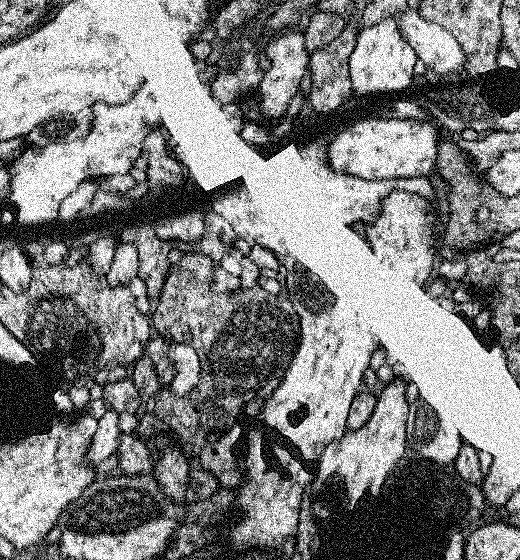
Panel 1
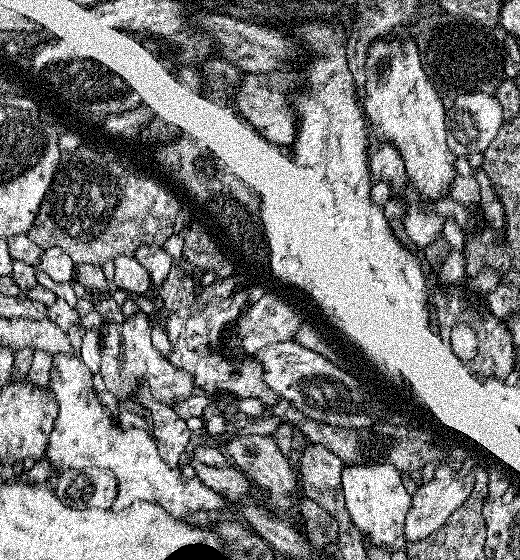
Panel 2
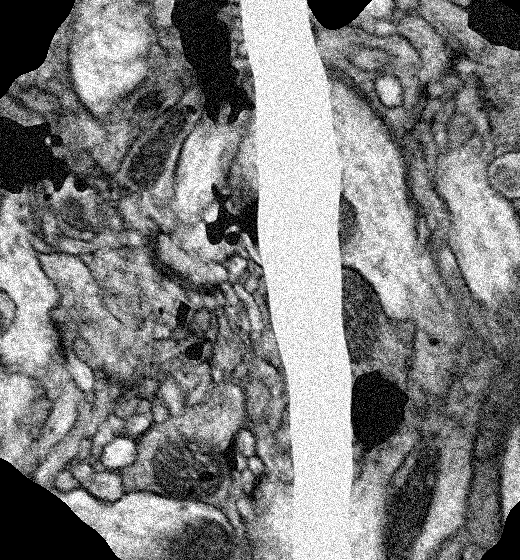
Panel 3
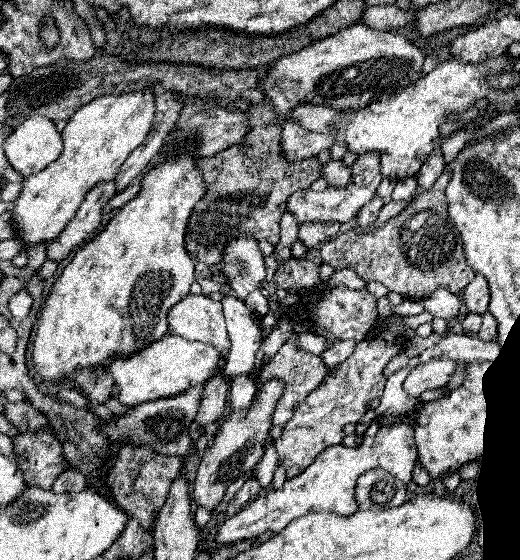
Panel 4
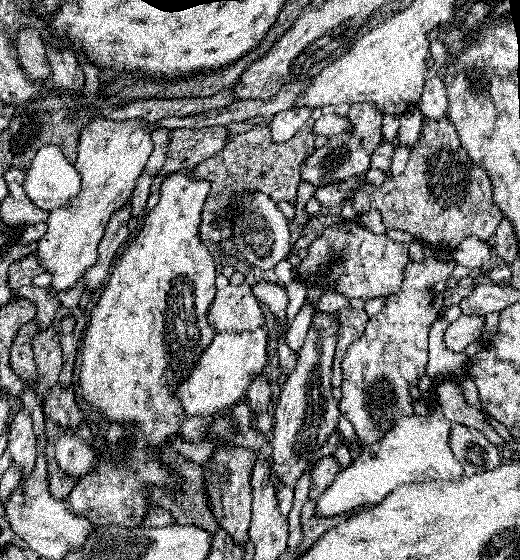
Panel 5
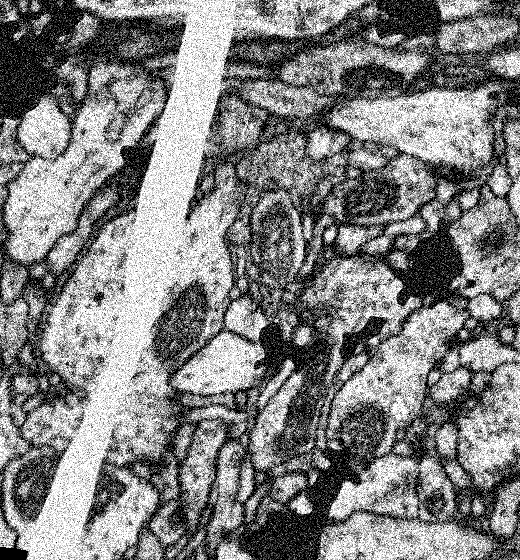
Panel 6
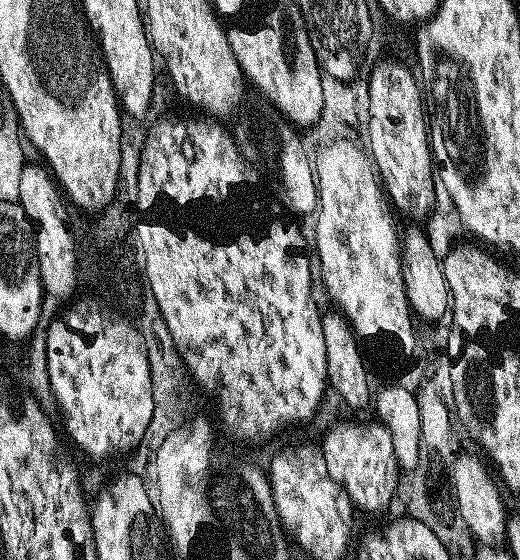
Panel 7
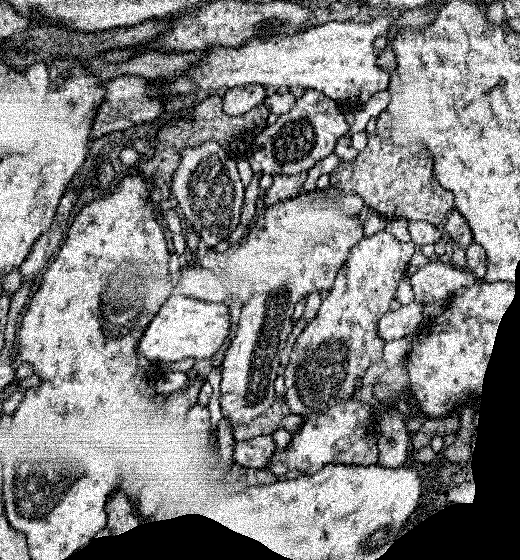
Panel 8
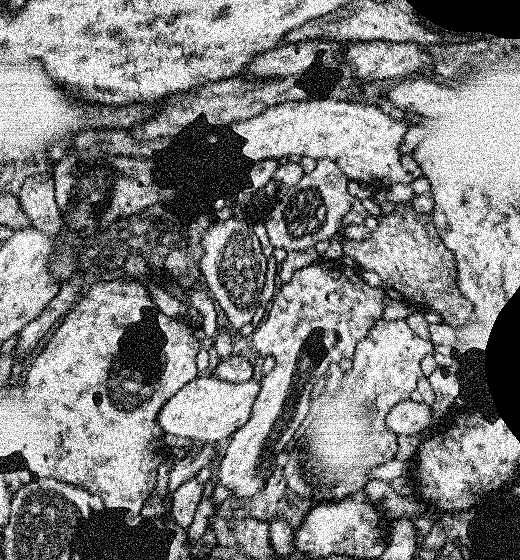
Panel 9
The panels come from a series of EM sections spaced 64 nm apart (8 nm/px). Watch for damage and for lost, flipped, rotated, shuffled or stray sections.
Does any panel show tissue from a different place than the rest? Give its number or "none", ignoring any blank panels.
7

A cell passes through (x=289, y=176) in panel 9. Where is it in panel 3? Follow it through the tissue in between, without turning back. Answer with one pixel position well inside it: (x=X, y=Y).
(x=283, y=436)

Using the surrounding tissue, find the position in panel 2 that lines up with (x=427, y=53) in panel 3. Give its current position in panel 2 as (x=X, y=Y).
(x=517, y=339)

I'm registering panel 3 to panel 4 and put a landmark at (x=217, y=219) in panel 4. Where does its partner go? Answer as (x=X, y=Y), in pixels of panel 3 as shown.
(x=354, y=305)

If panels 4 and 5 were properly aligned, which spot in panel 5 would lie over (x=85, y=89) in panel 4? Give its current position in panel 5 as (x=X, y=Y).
(x=83, y=112)

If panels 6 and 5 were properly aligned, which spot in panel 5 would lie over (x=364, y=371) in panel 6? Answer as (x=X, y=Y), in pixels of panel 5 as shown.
(x=368, y=328)

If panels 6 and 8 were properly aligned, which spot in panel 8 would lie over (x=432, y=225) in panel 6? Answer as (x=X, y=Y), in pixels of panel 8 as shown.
(x=346, y=159)

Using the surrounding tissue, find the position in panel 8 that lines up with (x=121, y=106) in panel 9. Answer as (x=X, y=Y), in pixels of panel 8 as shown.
(x=97, y=38)

